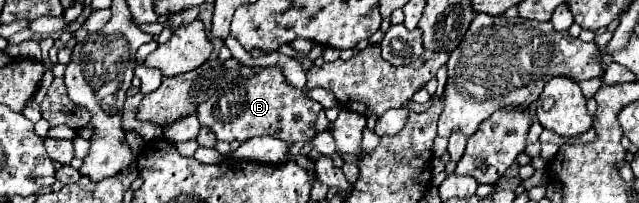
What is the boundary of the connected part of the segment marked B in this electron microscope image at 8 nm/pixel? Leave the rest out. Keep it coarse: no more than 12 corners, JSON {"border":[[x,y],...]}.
{"border":[[270,66],[198,106],[222,142],[310,142],[322,106]]}

